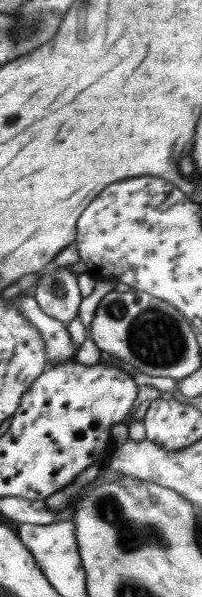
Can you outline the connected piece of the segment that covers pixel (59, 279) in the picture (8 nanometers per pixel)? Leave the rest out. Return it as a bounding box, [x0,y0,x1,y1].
[34,266,83,325]

